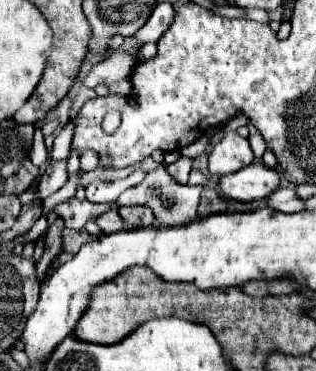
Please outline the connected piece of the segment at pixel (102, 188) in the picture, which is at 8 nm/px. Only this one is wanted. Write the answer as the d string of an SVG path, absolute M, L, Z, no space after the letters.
M135 170L129 178L125 180L115 180L115 182L101 182L95 180L85 188L86 199L91 202L113 202L123 190L127 190L133 184L139 184L145 178L143 170Z

